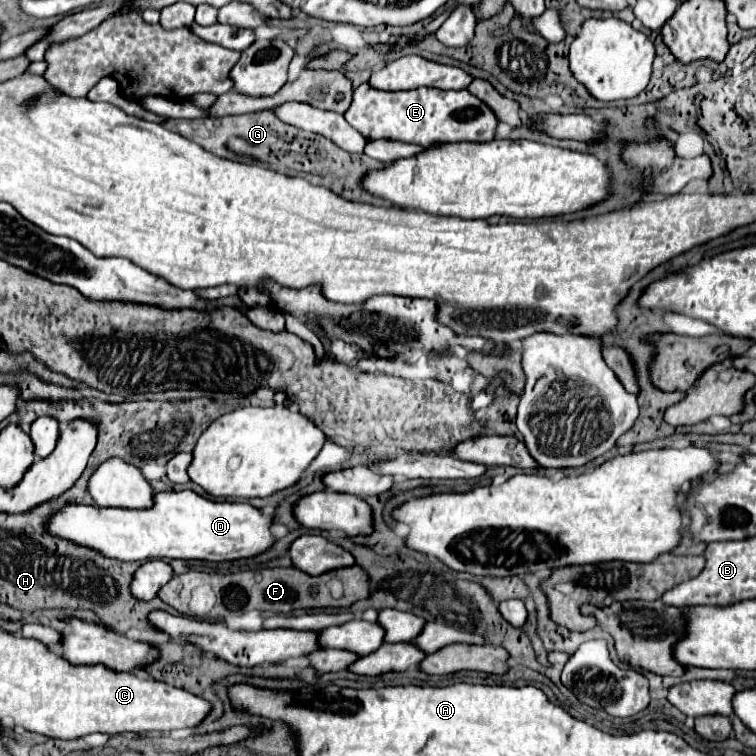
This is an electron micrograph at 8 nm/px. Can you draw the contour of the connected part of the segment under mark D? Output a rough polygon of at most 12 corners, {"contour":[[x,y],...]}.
{"contour":[[193,491],[65,505],[47,531],[111,559],[237,561],[273,515]]}

